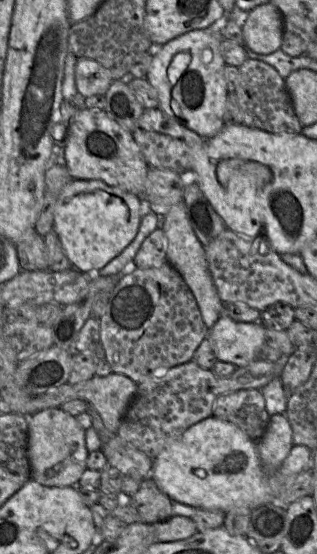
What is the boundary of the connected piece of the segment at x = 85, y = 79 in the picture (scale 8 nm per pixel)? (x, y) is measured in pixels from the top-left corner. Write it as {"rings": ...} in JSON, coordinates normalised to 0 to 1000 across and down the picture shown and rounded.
{"rings":[[[243,105],[237,152],[246,168],[262,175],[331,170],[353,146],[338,126],[306,110],[281,105]]]}

